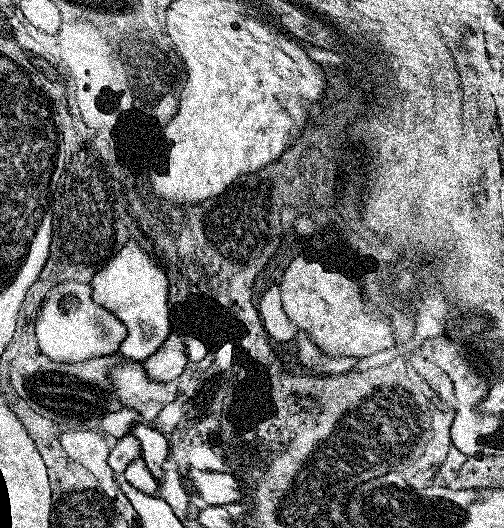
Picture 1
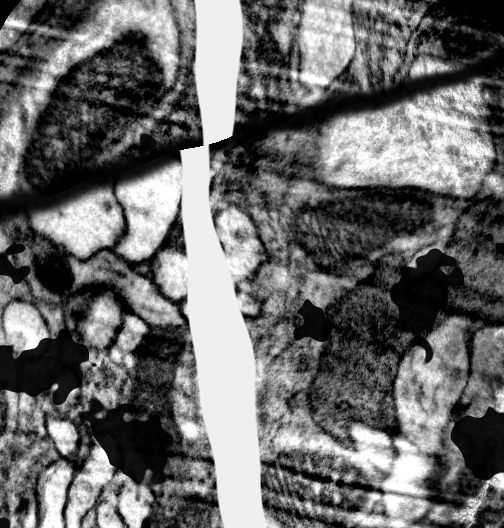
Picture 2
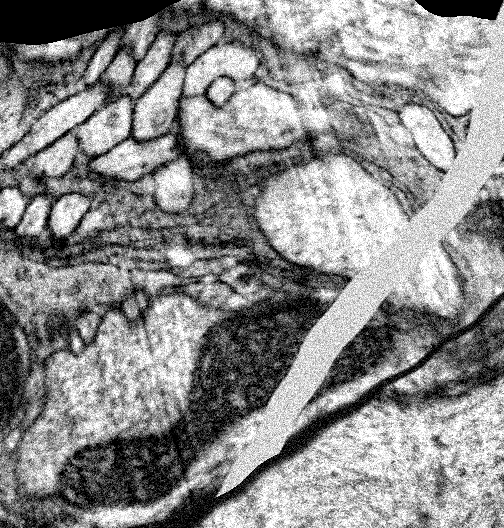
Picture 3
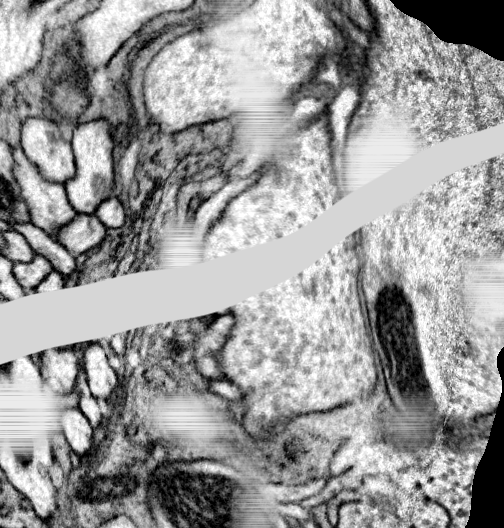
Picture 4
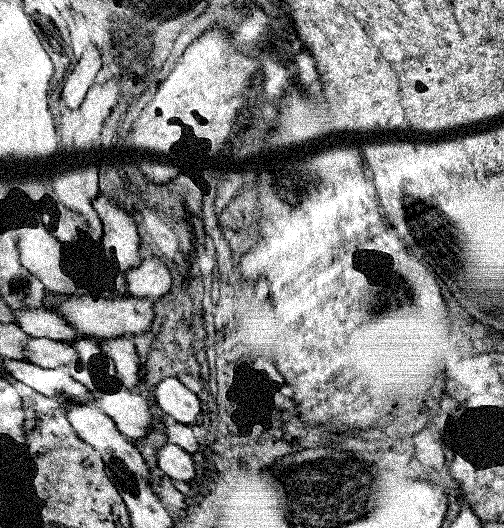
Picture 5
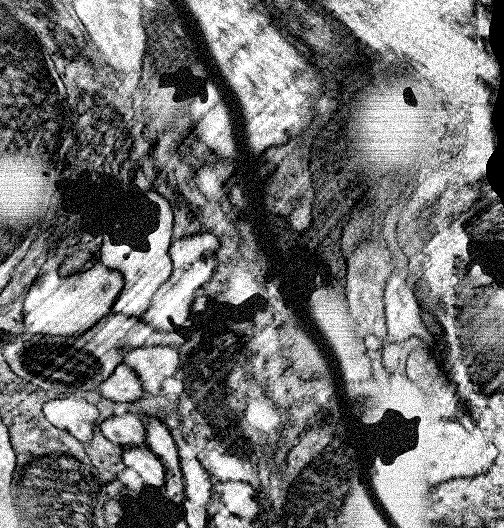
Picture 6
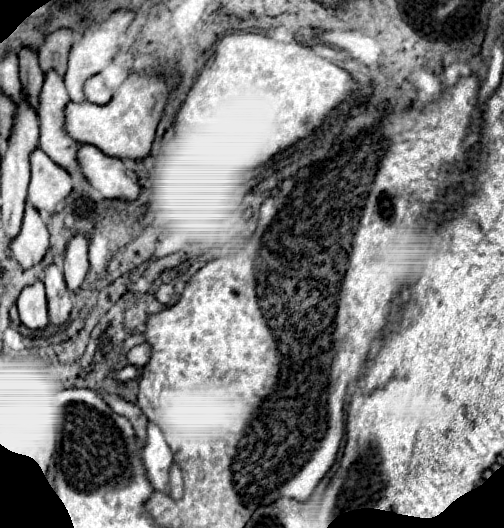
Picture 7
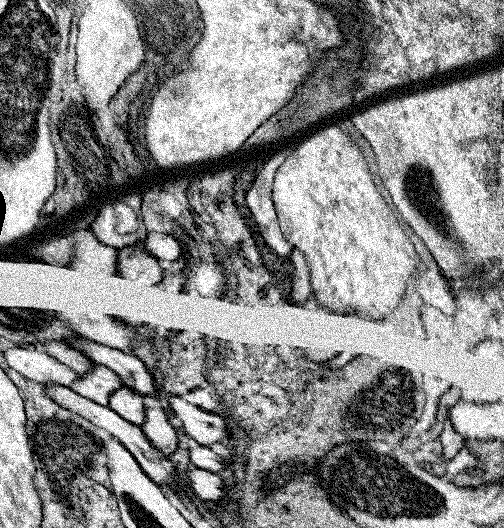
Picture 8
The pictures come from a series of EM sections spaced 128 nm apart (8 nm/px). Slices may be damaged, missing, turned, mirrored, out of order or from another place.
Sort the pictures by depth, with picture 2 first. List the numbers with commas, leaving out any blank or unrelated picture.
2, 6, 1, 8, 4, 5, 3, 7

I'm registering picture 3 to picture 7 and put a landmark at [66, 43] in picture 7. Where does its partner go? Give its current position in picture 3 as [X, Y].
[218, 23]

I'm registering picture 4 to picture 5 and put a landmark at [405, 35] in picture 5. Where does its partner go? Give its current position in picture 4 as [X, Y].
[433, 64]

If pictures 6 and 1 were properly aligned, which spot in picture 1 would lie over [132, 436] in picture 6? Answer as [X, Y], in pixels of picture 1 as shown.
[141, 463]

